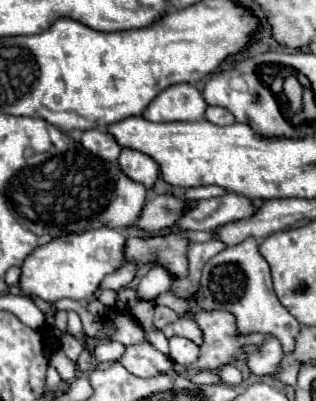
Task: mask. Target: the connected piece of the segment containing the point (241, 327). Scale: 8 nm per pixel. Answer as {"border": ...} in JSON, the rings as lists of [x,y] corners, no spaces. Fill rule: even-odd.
{"border":[[[248,237],[240,245],[228,247],[214,255],[202,271],[202,299],[196,301],[198,309],[202,311],[214,311],[222,309],[228,311],[236,317],[236,331],[238,335],[250,335],[250,333],[272,333],[280,339],[282,349],[290,351],[294,347],[294,337],[300,331],[300,323],[290,317],[290,313],[282,307],[278,301],[274,287],[272,287],[272,277],[270,277],[270,267],[266,259],[258,251],[258,239]]]}

